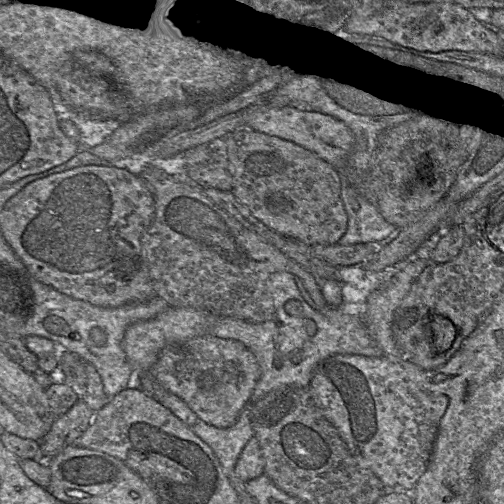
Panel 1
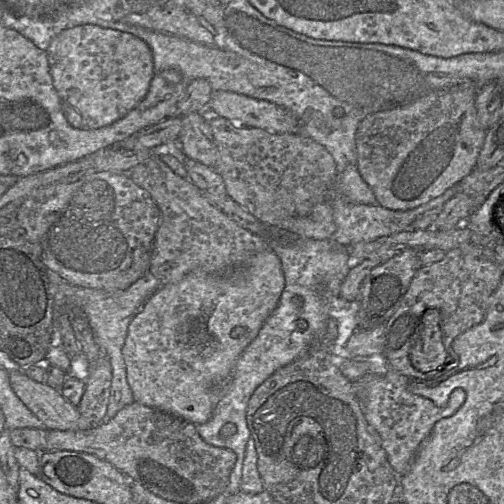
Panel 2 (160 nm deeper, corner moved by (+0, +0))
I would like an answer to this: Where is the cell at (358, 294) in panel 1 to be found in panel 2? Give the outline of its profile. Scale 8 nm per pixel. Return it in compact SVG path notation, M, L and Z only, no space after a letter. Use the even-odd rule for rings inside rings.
M338 297L329 309L329 318L335 319L338 324L338 337L333 344L333 354L336 357L337 366L341 360L350 358L345 356L345 345L357 329L359 309L360 302L358 299L347 301L341 297Z

